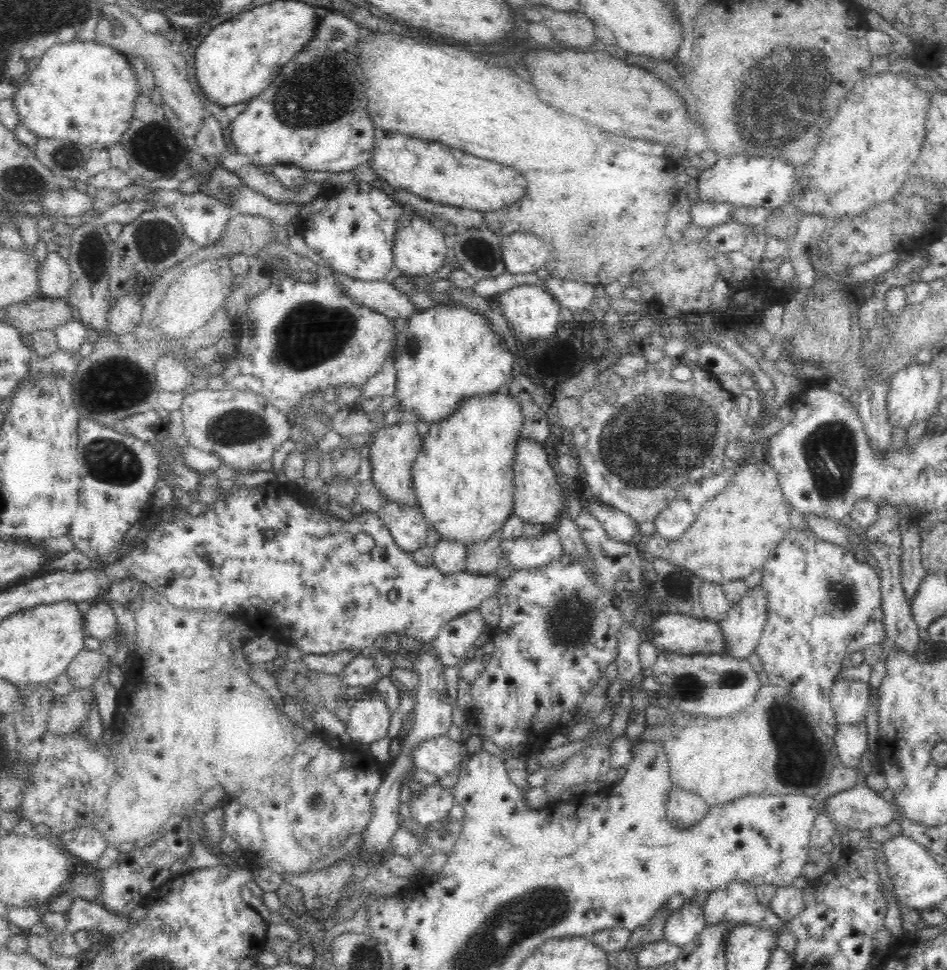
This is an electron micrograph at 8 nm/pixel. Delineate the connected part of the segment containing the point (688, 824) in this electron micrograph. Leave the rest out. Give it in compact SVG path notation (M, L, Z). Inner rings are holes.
M672 787L668 791L668 802L665 804L668 821L682 830L696 826L709 812L708 803L690 791Z

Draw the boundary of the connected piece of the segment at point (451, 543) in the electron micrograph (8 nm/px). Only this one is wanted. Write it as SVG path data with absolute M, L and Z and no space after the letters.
M434 538L429 547L429 553L433 557L433 565L443 575L451 575L462 571L466 571L465 560L467 555L467 548L464 543L460 543L454 540Z

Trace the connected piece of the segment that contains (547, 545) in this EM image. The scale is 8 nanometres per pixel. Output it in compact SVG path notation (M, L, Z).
M547 528L541 535L531 539L526 536L517 539L503 539L502 552L502 559L506 560L513 570L536 568L547 565L563 554L562 540L556 531Z

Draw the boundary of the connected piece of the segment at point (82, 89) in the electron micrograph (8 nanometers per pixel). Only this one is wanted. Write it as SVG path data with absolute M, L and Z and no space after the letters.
M72 41L51 46L40 62L29 72L12 97L20 114L20 123L39 137L90 145L100 159L109 146L114 146L128 130L134 104L142 88L127 57L111 46L94 41Z

